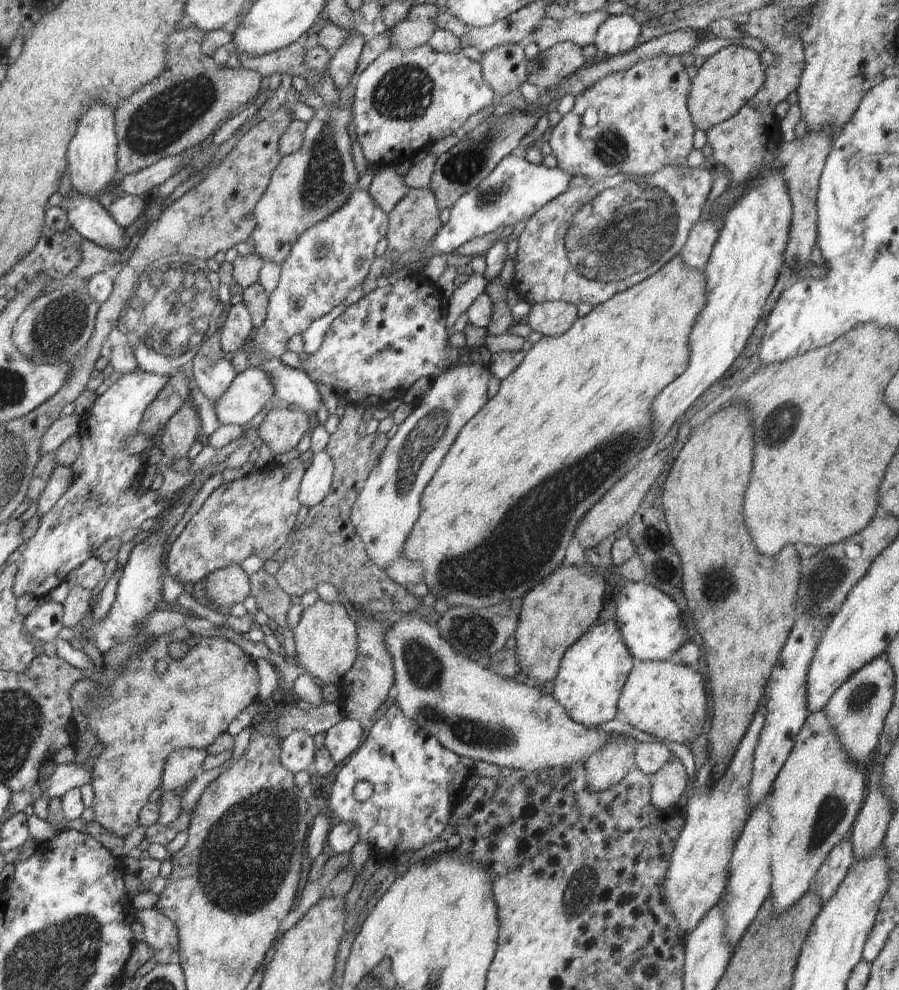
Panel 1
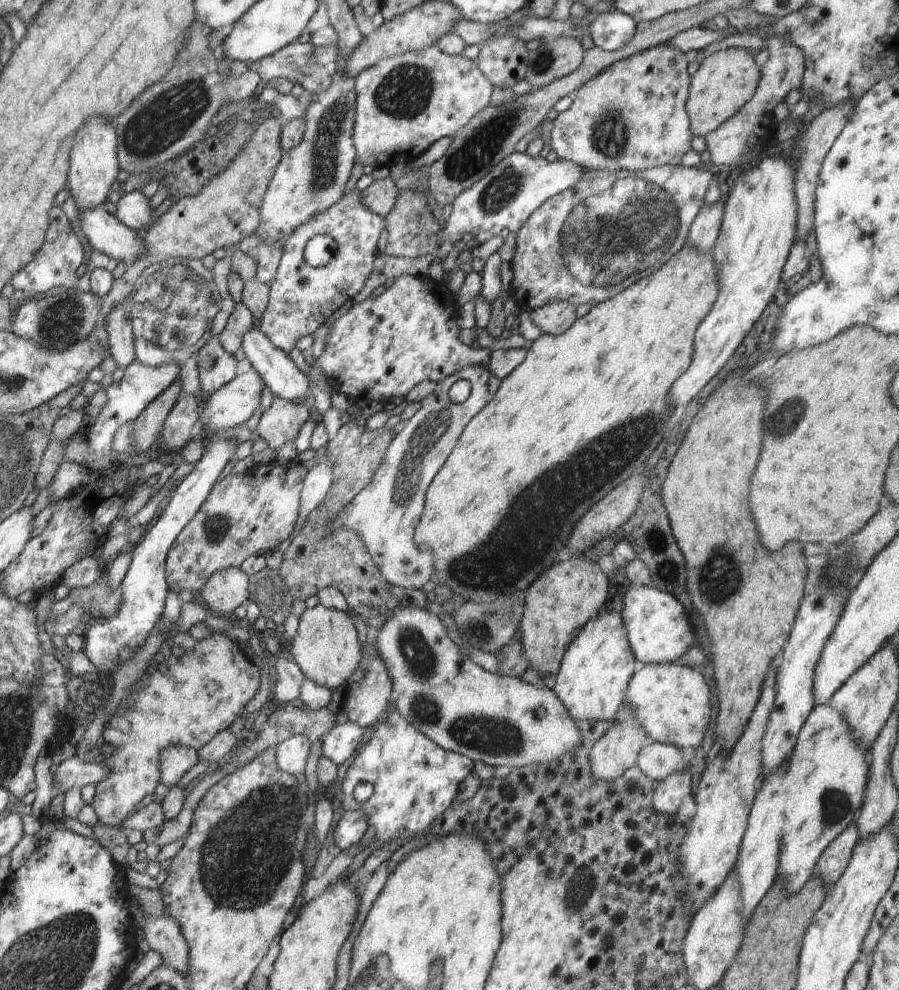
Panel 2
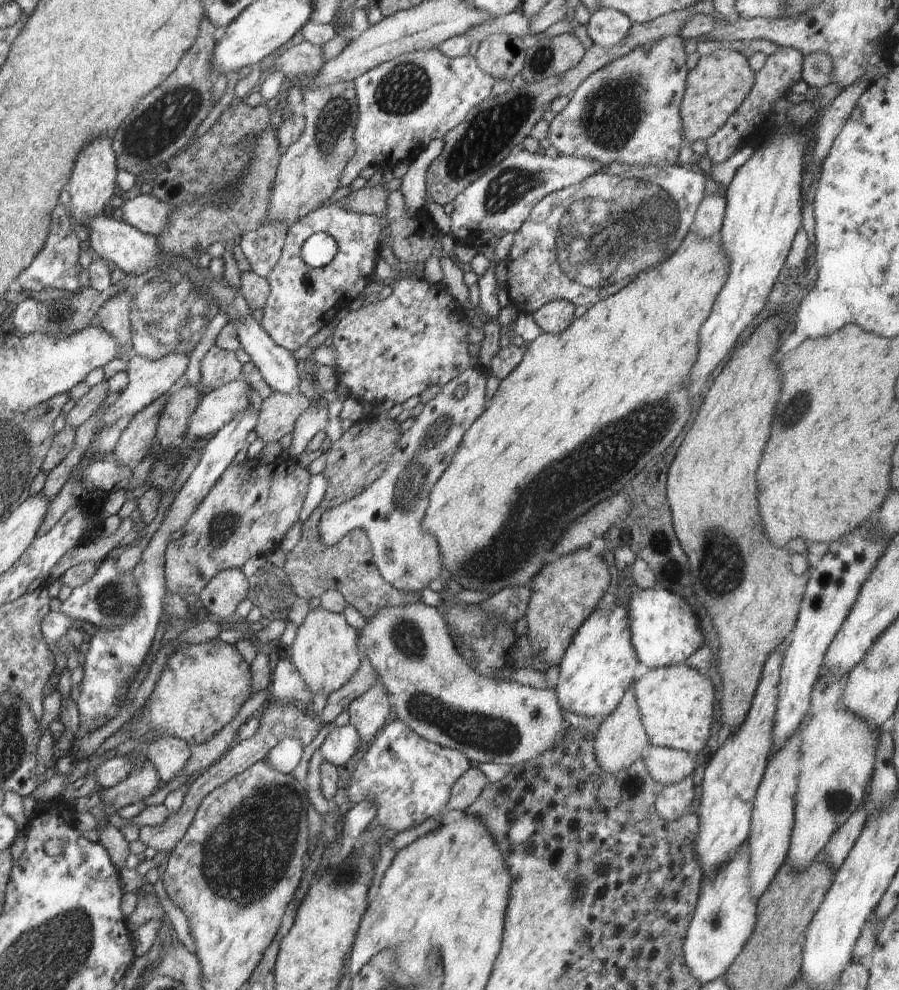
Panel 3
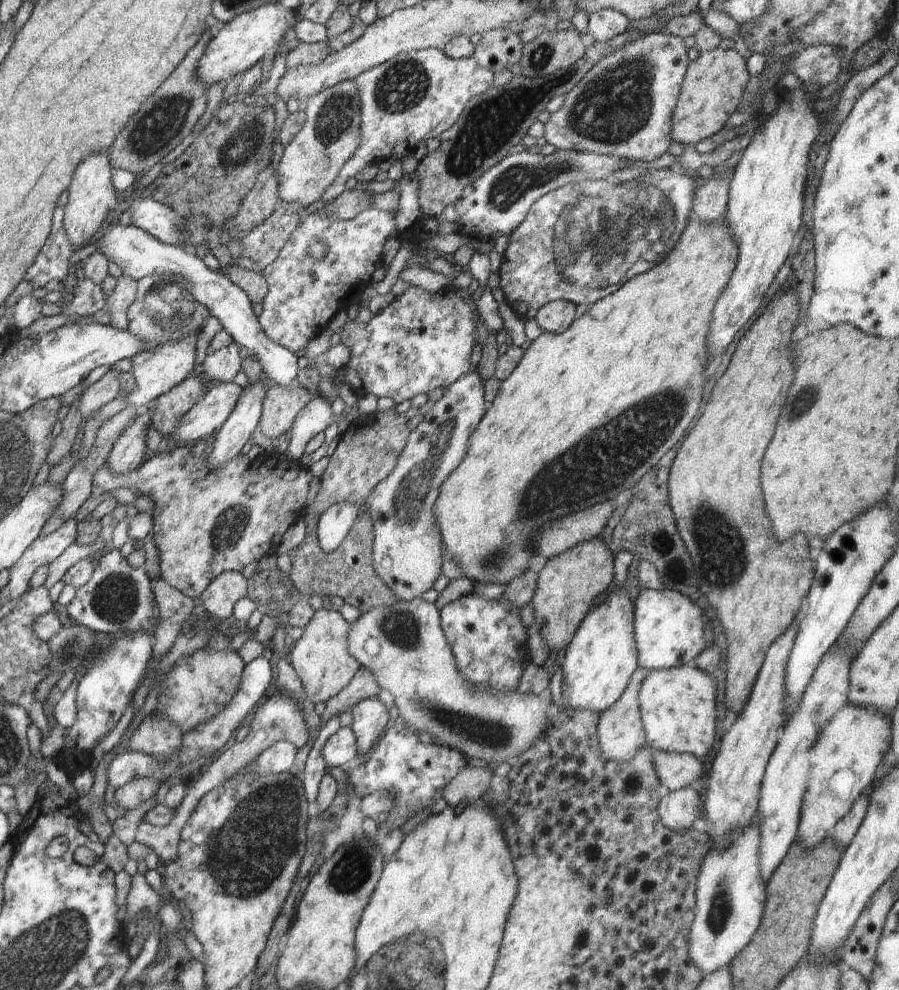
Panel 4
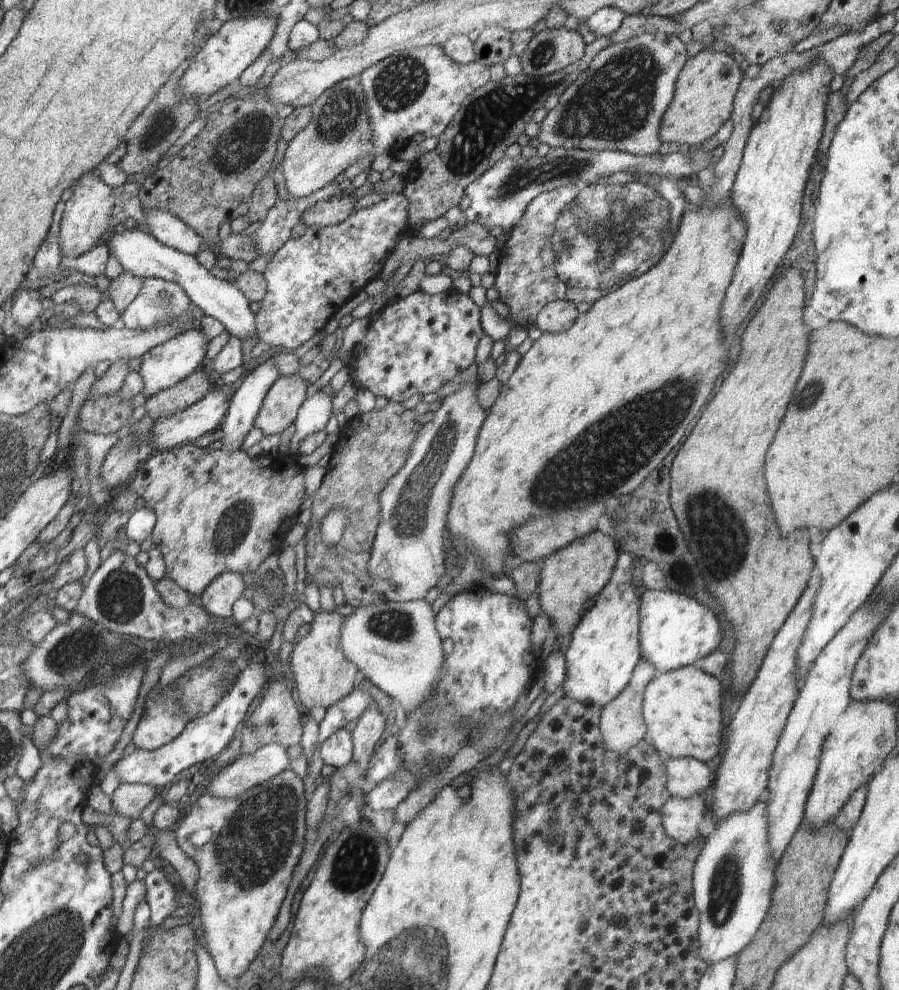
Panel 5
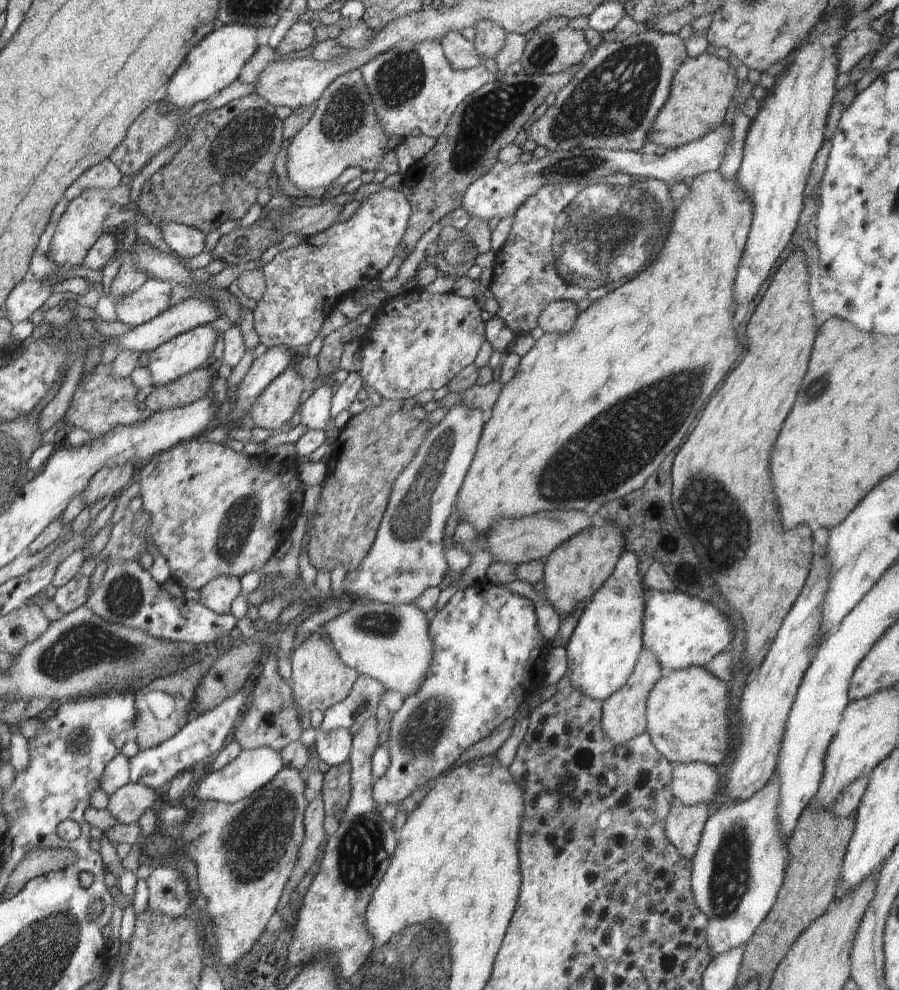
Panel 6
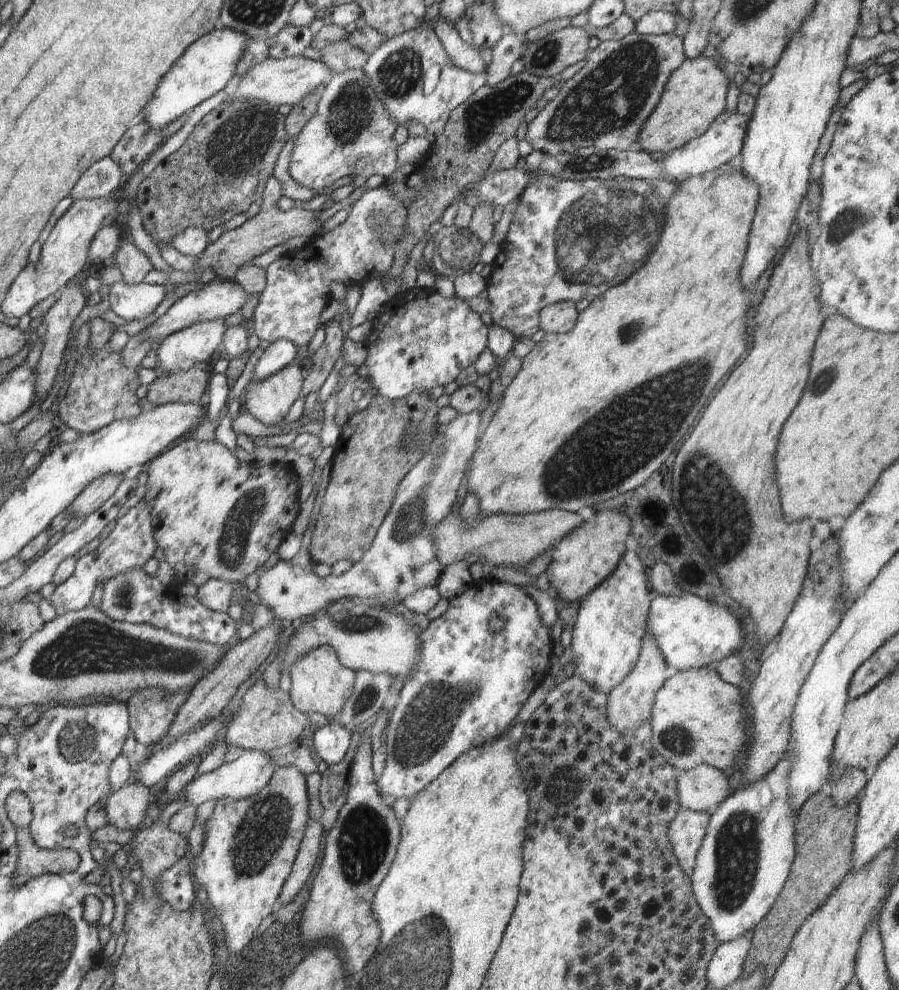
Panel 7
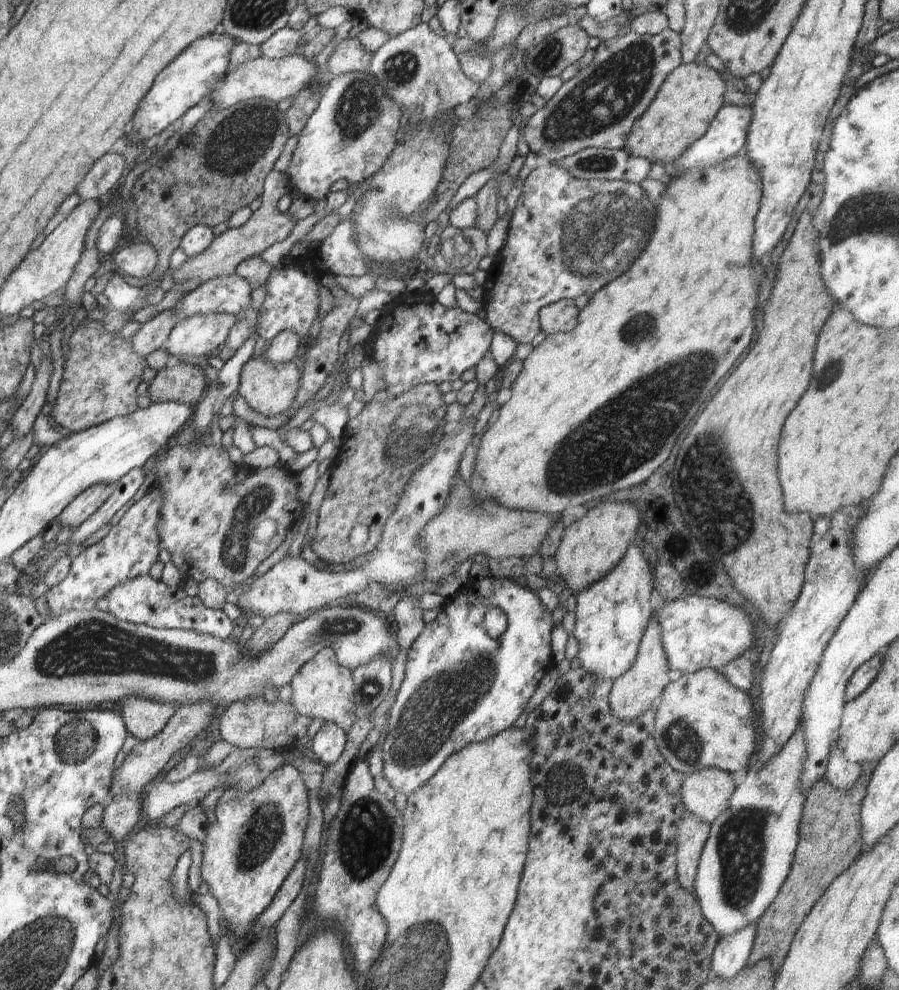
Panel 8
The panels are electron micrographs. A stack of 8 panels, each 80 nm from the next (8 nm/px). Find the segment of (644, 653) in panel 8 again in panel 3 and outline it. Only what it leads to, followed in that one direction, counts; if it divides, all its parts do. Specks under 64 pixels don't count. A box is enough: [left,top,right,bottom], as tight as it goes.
[595,680,650,774]

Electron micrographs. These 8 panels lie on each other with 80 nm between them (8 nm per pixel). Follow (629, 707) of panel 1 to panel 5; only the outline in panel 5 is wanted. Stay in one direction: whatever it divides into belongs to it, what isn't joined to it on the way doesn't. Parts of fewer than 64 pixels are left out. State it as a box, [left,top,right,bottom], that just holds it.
[643,665,726,763]

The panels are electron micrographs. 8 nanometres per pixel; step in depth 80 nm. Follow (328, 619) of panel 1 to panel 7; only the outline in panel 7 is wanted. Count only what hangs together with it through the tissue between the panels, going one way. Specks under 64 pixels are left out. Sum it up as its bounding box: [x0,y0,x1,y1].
[290,645,355,719]

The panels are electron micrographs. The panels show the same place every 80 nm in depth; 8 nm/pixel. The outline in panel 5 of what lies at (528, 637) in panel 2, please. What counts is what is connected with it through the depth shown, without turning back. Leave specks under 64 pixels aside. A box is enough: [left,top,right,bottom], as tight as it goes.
[539,529,619,640]

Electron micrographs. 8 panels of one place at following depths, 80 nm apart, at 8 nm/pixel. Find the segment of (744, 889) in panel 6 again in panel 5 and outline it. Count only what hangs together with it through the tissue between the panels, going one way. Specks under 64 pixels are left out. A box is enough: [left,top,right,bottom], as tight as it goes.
[692,799,778,965]

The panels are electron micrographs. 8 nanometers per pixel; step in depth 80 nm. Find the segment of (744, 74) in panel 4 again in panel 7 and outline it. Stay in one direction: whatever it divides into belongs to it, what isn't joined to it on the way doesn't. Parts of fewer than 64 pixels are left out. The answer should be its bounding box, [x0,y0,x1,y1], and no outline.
[637,57,732,156]

